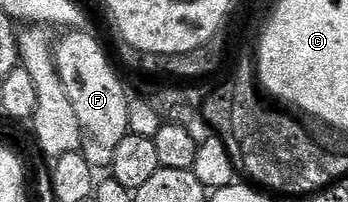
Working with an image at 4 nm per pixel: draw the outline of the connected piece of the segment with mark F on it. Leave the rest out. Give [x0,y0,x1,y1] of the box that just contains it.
[54,32,129,168]

